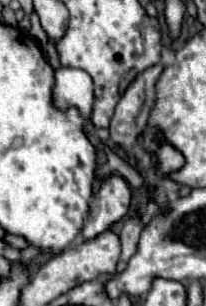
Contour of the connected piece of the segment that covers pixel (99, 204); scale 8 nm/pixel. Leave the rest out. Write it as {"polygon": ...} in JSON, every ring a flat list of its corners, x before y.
{"polygon":[[110,175,90,205,90,215,82,227,82,239,90,241,108,231,110,225,126,217,130,207,130,189,122,177]]}

